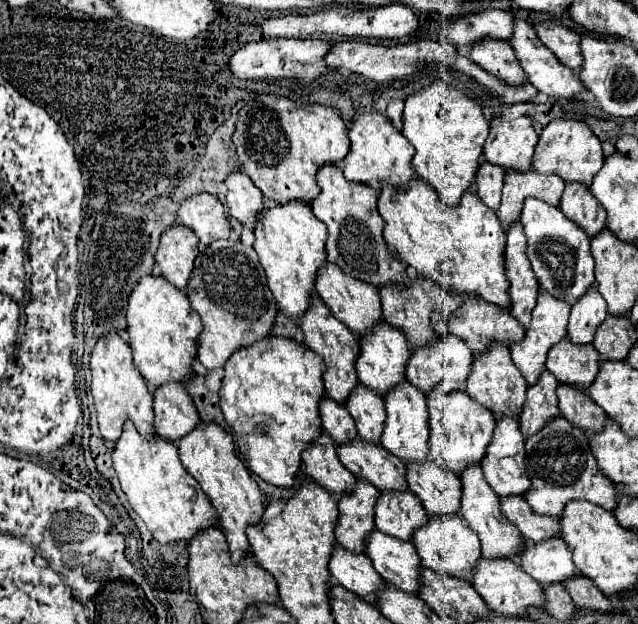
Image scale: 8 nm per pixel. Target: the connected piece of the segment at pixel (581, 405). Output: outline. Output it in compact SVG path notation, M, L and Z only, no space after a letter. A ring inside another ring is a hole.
M558 385L556 395L560 413L576 427L598 431L604 425L606 413L590 399L588 393L582 393L582 389L572 389L572 385Z

